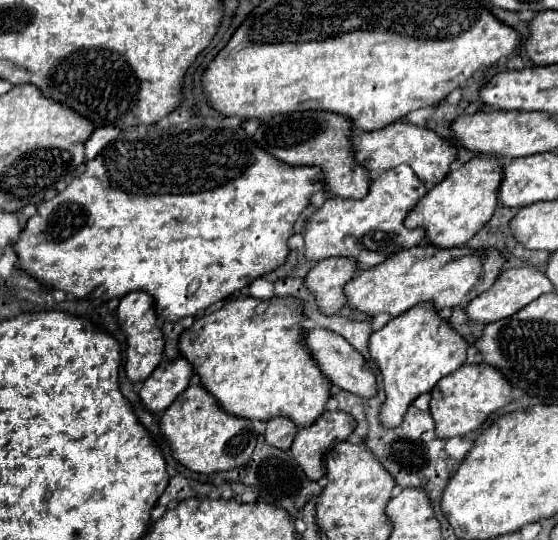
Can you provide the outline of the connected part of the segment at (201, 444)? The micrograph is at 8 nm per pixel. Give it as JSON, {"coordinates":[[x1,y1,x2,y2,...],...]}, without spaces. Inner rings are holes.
{"coordinates":[[200,383,190,385,178,395,178,399,164,411,160,427,172,445,174,459,196,473,214,473,242,467,250,459,260,435,250,419,226,413,214,395,210,395]]}

